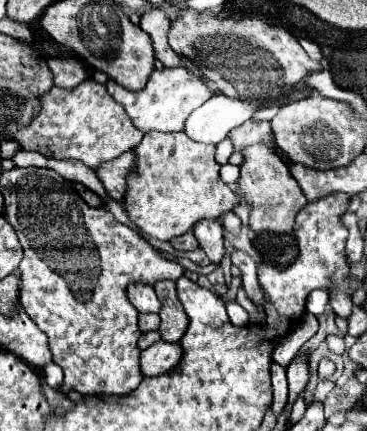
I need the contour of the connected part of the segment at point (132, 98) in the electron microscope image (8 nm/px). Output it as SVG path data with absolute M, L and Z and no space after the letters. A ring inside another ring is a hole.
M186 68L156 70L150 76L146 88L140 92L130 92L130 90L118 86L114 80L108 80L106 88L112 94L112 98L126 108L134 126L140 128L142 132L150 132L150 130L180 132L180 130L184 130L184 122L190 116L190 112L196 110L198 106L202 106L214 94L214 92L210 92L210 88L206 86L204 80L200 80Z

